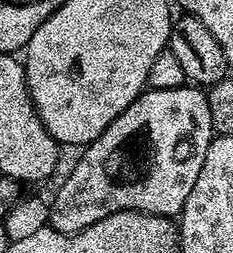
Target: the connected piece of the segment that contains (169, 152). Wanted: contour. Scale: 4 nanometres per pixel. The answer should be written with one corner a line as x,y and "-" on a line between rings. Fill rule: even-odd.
185,86
174,90
154,90
148,88
140,93
140,97
92,144
83,149
84,152
76,160
76,165
68,172
68,177
60,184
60,189
50,197
48,204
47,227
67,236
78,234
103,216
119,212
141,212
151,216
179,217
186,206
186,198
190,198
190,190
194,190
194,181
202,170
202,162
206,162
206,150
212,144
214,133
210,122
210,106
207,95
199,87

